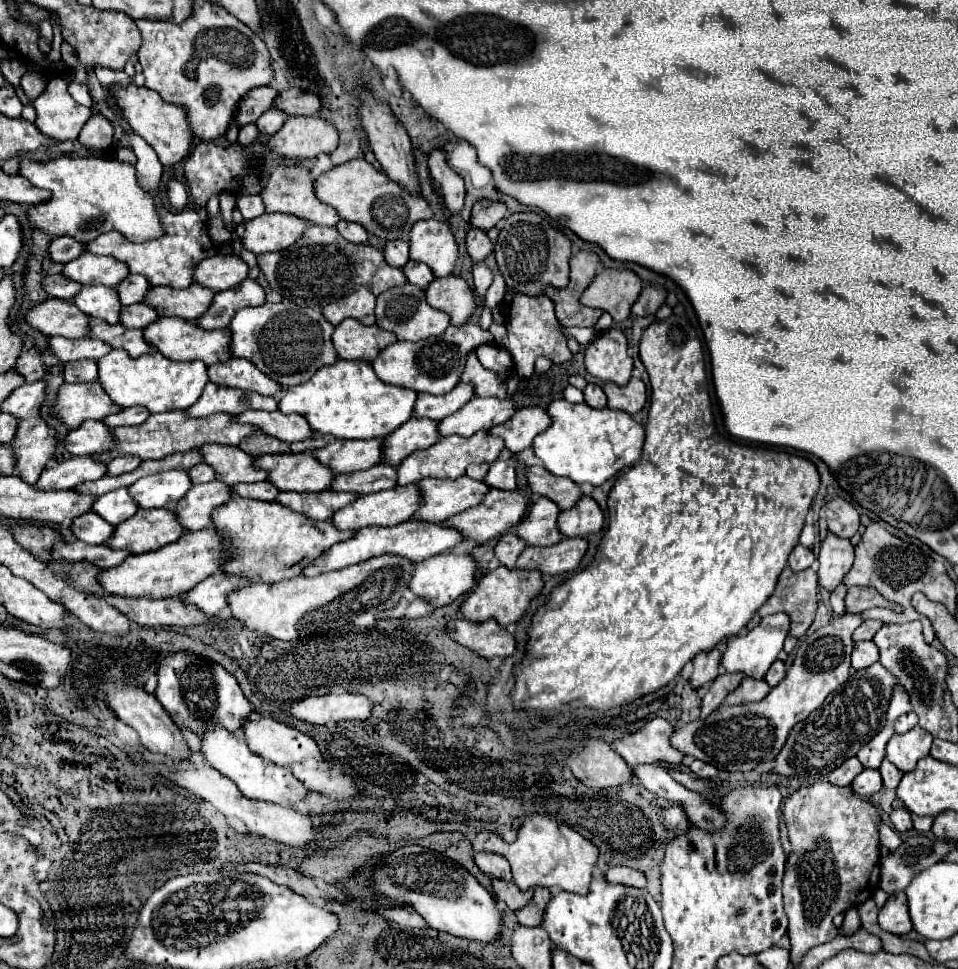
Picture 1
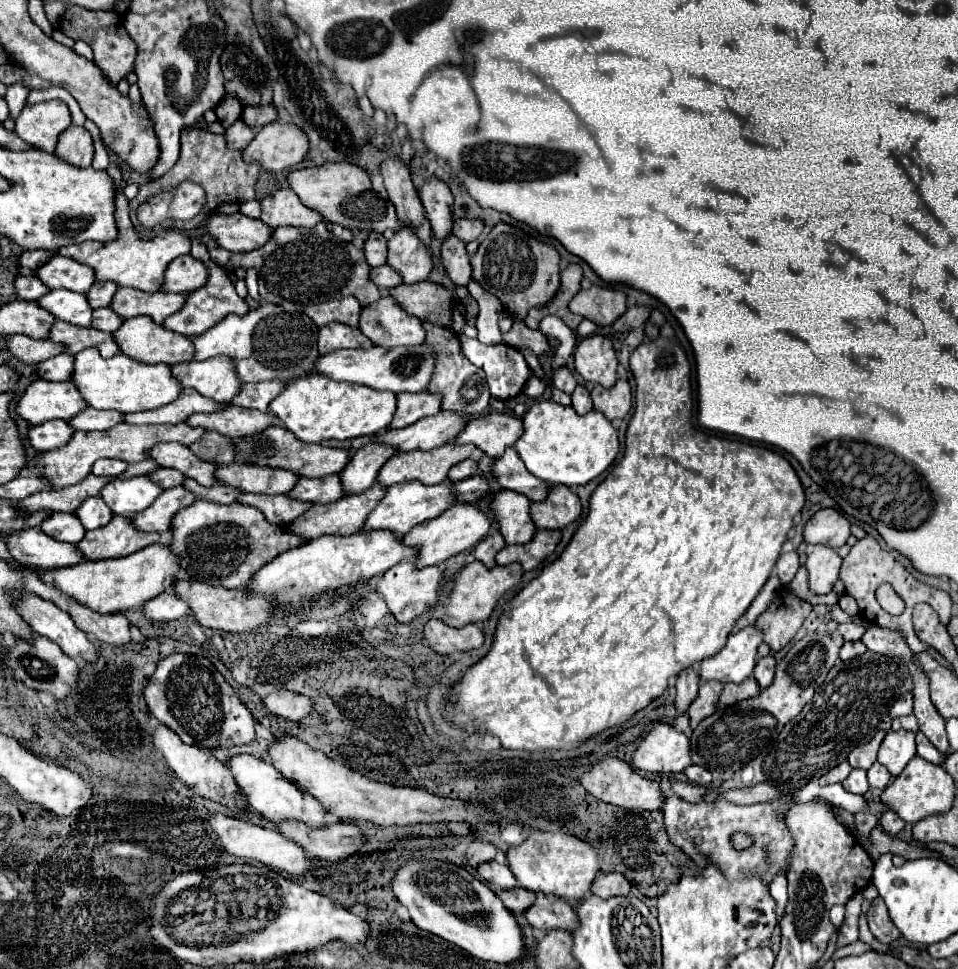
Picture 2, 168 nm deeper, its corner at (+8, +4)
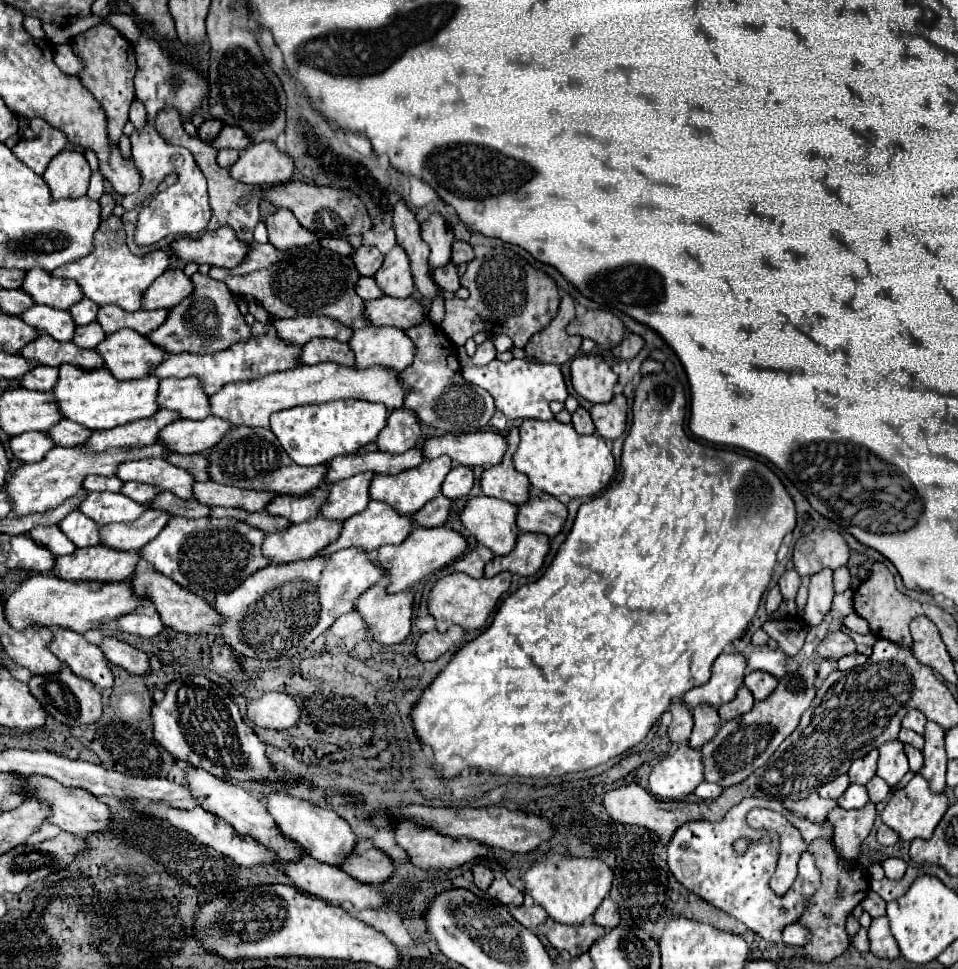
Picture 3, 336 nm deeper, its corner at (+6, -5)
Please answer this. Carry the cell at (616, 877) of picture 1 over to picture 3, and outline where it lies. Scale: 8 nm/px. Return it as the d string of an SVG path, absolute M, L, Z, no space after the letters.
M606 898L606 900L600 904L600 908L596 910L594 922L596 922L598 926L602 926L602 928L616 928L616 926L618 926L618 920L620 920L618 906L616 906L610 898Z

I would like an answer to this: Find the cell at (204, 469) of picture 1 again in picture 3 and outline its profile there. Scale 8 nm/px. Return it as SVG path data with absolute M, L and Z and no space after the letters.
M126 482L122 486L120 494L128 496L130 500L134 500L138 504L144 504L144 502L148 502L148 498L154 498L158 494L158 490L152 490L152 486L144 486L144 484L138 484L138 482Z

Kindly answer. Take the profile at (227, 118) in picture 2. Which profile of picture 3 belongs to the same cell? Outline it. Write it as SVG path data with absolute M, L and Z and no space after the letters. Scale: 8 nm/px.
M210 118L210 120L206 120L206 122L198 128L198 138L204 140L204 142L208 142L208 140L216 138L216 134L220 132L220 128L222 128L222 124L216 122L216 118Z

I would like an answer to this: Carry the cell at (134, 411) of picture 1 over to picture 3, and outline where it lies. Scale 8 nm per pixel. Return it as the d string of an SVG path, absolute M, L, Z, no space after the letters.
M62 418L58 424L54 424L52 428L46 430L46 434L52 438L54 446L82 446L82 442L86 442L86 438L92 434L90 430L84 430L82 426L76 426L74 422L68 422L66 418Z

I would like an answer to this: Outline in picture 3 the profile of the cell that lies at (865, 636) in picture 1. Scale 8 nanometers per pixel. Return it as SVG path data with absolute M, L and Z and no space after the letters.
M830 632L816 648L814 656L816 658L822 658L822 660L838 660L846 654L852 654L856 652L856 644L854 640L844 634L844 632Z

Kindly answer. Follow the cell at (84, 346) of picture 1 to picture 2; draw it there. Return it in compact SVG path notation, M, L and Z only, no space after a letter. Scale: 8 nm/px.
M26 335L8 337L8 349L12 351L12 355L26 363L40 363L66 351L64 345L56 345L50 339L32 339Z

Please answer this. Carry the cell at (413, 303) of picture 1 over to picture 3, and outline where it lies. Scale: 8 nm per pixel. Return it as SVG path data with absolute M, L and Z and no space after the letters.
M366 326L362 330L354 330L348 346L354 352L354 368L358 370L382 366L402 372L412 364L412 342L408 342L408 336L396 328Z

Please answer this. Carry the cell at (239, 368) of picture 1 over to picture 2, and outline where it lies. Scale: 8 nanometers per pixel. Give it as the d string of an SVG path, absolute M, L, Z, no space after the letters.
M230 357L178 363L172 365L172 369L174 375L182 381L182 387L192 387L218 403L230 403L242 387L242 381L238 379L234 361L230 361Z

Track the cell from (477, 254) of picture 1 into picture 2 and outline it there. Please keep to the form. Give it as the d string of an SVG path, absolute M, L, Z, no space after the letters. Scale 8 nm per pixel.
M450 235L442 243L442 261L446 273L456 285L468 285L472 277L472 265L470 265L470 255L466 251L466 243L462 239Z

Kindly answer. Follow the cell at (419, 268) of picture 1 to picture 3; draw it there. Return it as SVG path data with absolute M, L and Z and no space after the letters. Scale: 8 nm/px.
M360 278L356 282L356 294L360 294L360 298L366 302L366 300L376 300L376 298L382 298L384 292L376 286L374 278Z

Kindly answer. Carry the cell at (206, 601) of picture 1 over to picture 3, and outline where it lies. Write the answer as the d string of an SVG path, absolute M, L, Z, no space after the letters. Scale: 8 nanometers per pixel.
M144 602L136 610L120 616L116 622L118 622L120 632L144 636L144 638L156 636L162 630L160 616L156 616L156 610L152 610L152 606L148 606L148 602Z

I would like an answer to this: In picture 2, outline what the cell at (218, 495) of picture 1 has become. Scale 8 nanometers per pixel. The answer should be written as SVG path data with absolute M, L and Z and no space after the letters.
M172 487L166 489L156 501L154 505L150 505L146 511L134 515L134 525L138 525L138 529L142 531L158 531L158 533L170 533L172 531L172 519L174 515L192 505L196 501L196 495L184 487Z

